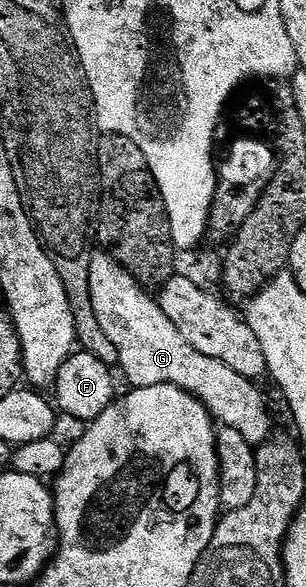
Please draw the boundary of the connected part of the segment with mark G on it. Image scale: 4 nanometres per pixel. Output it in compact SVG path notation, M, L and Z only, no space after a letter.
M96 251L91 256L90 303L94 303L94 315L98 319L98 327L102 327L110 343L118 347L119 368L124 369L124 377L129 381L129 386L141 389L155 385L173 385L184 389L189 395L201 401L221 426L240 431L247 443L253 447L259 447L269 440L271 433L268 432L272 429L272 417L268 414L268 405L264 402L263 395L256 390L257 382L247 381L245 377L238 375L238 371L226 367L226 363L210 359L210 355L202 355L202 351L195 349L182 335L182 331L178 331L178 327L174 327L174 323L166 319L159 300L153 294L151 297L140 286L139 279L123 264L112 265L112 261L108 261L108 251Z

